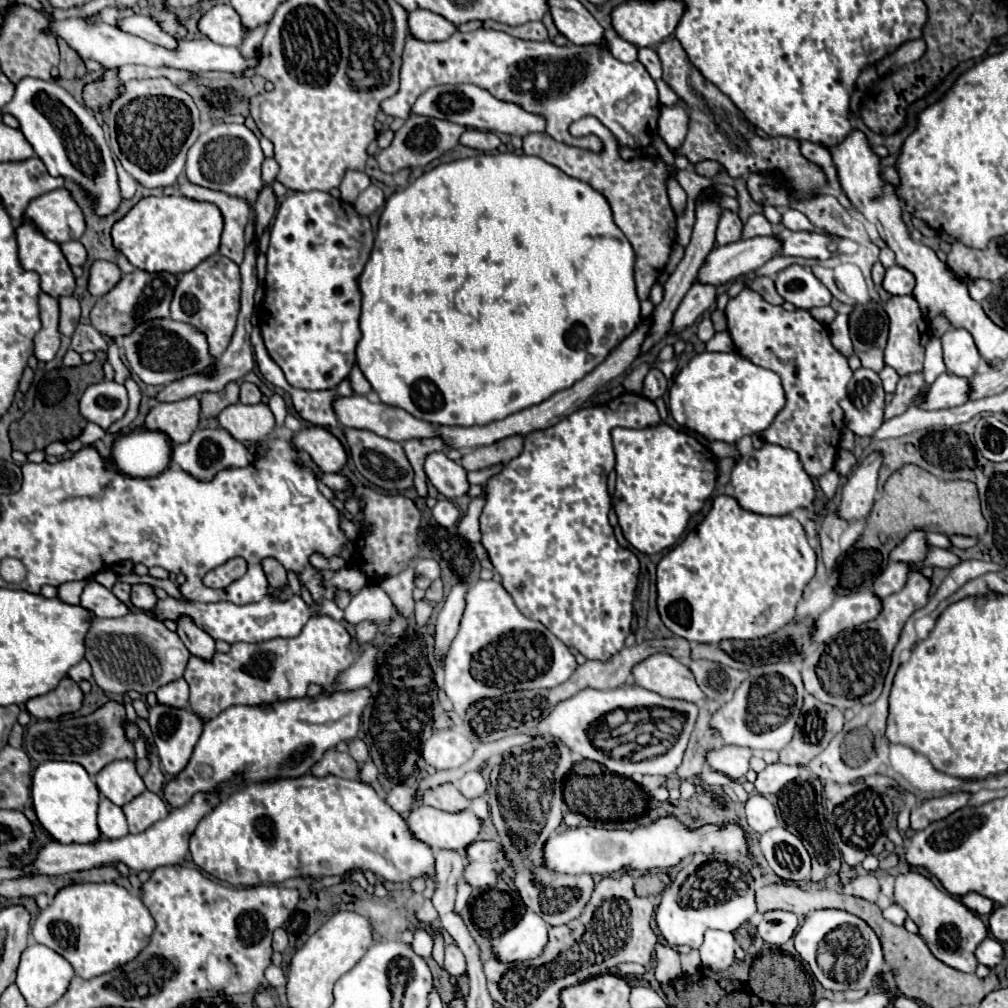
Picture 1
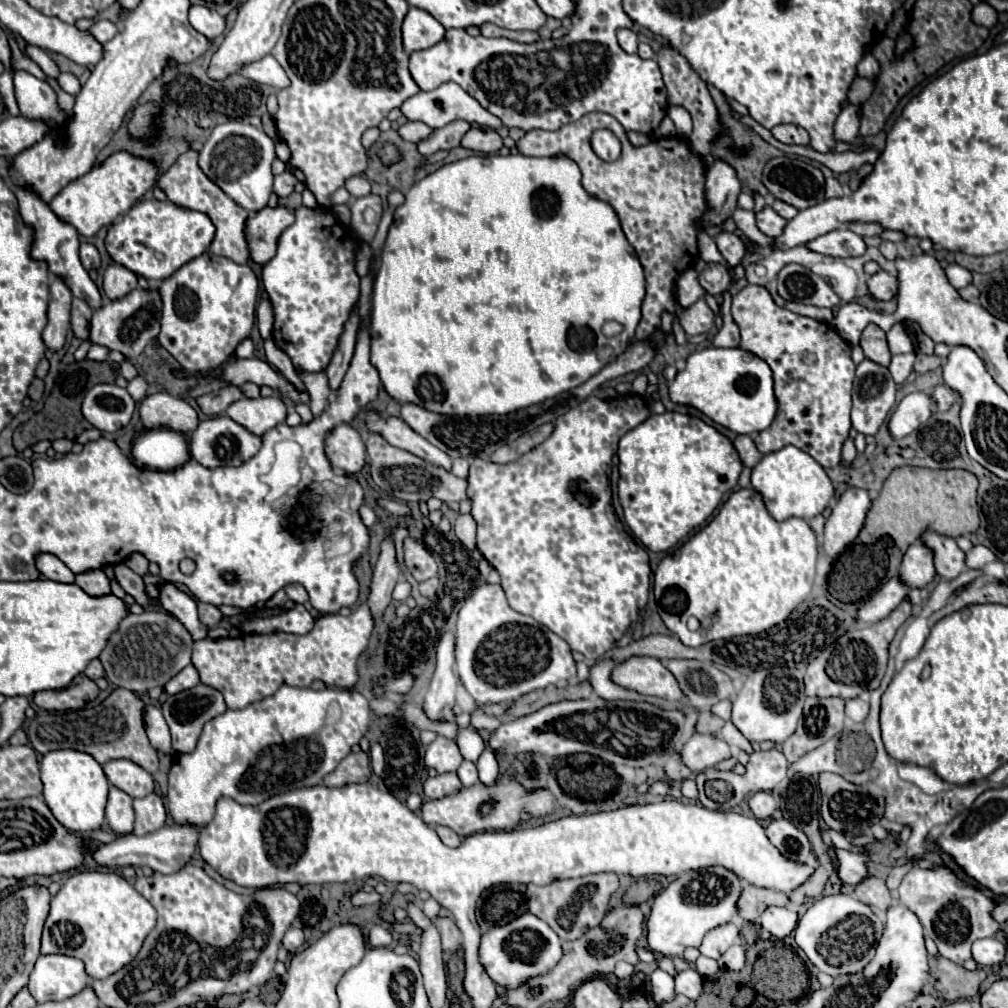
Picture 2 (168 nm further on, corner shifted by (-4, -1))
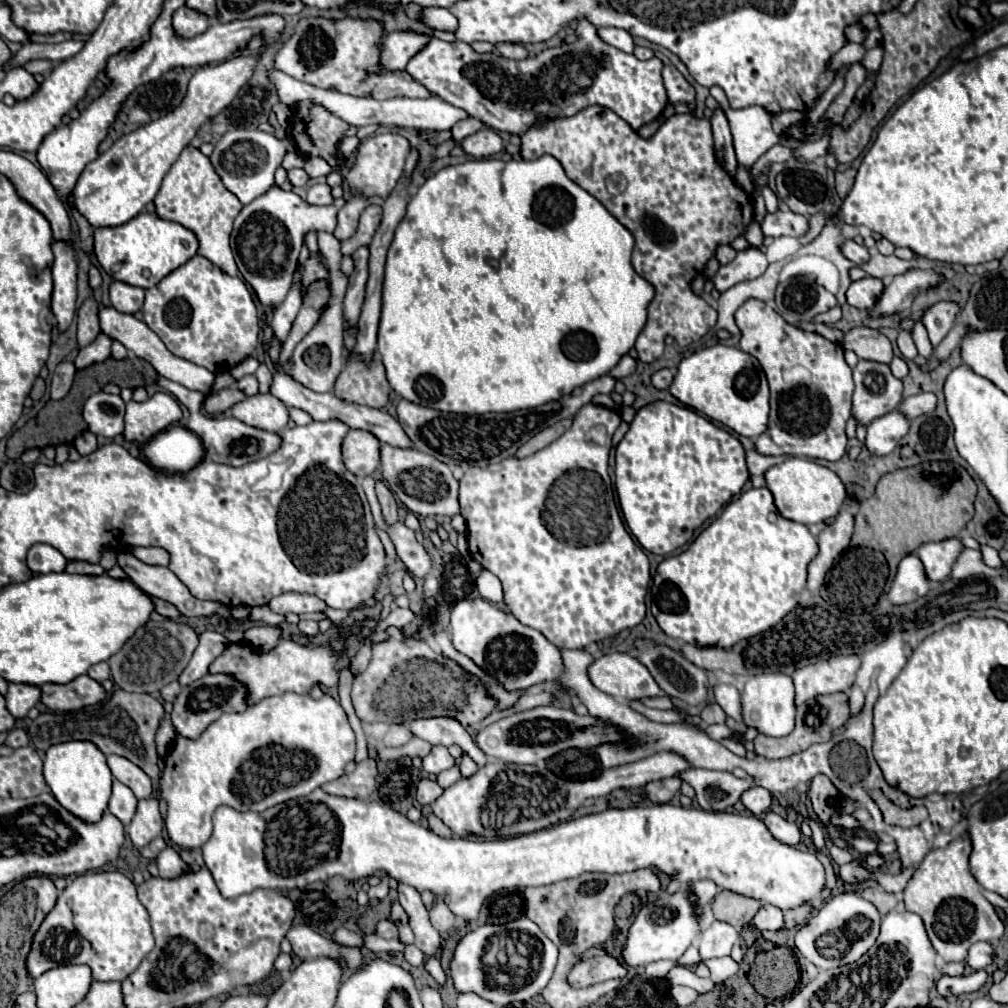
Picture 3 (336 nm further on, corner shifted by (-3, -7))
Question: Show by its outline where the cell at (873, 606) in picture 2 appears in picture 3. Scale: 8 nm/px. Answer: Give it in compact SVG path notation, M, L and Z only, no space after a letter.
M915 554L905 556L899 564L893 586L887 594L889 602L895 606L911 604L923 598L927 592L929 592L929 580L923 572L923 564L919 564L919 558Z

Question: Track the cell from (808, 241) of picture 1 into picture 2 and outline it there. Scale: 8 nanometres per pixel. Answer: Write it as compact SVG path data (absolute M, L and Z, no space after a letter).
M832 230L820 238L814 238L808 246L816 252L836 256L836 258L862 256L866 252L866 244L862 236L854 234L852 230Z

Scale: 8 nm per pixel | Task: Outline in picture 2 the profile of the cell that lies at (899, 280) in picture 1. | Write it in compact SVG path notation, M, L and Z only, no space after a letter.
M876 272L868 280L868 296L874 300L892 300L898 294L898 278L888 272Z

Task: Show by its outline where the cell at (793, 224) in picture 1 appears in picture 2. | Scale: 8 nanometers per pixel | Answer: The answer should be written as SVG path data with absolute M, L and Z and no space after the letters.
M778 198L770 200L770 206L772 206L780 216L784 216L784 218L788 218L788 220L792 220L792 218L798 214L798 210L796 210L794 206L790 206L790 204L786 204L786 202L780 202Z

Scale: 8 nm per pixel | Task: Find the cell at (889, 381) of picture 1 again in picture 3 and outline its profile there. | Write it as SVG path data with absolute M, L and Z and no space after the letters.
M895 356L895 358L891 360L889 368L891 368L891 372L893 372L895 378L905 378L907 372L909 372L909 370L907 370L907 362L905 362L903 358L899 358L899 356Z

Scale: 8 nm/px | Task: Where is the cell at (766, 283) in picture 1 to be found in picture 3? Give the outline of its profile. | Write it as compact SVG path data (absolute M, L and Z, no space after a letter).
M835 306L835 308L831 308L829 312L825 312L825 314L817 314L811 322L823 322L823 324L835 324L837 320L841 318L841 308L839 306Z

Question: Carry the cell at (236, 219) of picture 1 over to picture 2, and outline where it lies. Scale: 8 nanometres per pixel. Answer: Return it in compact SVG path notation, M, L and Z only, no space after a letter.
M188 150L182 156L178 156L178 160L166 170L162 172L160 180L158 180L158 188L162 188L168 196L170 202L174 202L176 206L188 208L188 210L196 210L206 214L212 224L216 226L216 234L212 244L208 246L208 252L218 254L218 256L226 256L230 260L234 260L236 264L248 264L250 256L248 256L248 244L244 238L244 222L250 216L242 206L238 206L236 202L232 202L198 166L198 152L196 150Z

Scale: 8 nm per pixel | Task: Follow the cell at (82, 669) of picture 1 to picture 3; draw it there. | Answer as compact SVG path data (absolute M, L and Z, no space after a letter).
M99 662L99 664L91 666L87 674L89 674L93 680L103 682L103 680L107 680L107 678L109 678L109 664L107 664L107 662Z

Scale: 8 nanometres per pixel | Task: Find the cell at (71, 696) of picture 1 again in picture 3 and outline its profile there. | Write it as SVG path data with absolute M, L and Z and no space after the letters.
M85 674L71 680L71 684L45 684L41 688L41 702L55 712L75 712L85 706L97 704L103 698L103 686Z

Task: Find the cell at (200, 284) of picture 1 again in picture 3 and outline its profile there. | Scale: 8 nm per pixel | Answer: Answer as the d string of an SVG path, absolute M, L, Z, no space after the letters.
M193 256L183 266L165 276L157 286L145 290L143 304L145 324L163 340L163 344L179 358L185 358L193 364L199 364L211 372L225 372L253 356L259 340L259 316L251 292L247 290L241 278L225 274L221 268L213 266L203 256Z

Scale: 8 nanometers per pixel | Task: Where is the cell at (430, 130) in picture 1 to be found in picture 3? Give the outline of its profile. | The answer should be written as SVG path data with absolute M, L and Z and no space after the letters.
M467 118L467 120L461 120L459 124L455 124L455 128L451 130L451 134L453 134L453 140L457 142L457 144L461 144L467 136L471 136L471 134L475 134L477 130L481 130L481 122L479 120L475 120L475 118Z

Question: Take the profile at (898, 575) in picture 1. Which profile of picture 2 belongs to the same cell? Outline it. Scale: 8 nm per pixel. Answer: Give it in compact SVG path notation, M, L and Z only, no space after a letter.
M914 542L908 552L904 554L904 560L900 564L898 576L910 586L910 588L922 588L930 584L936 576L936 568L932 562L932 550L924 546L924 542Z

